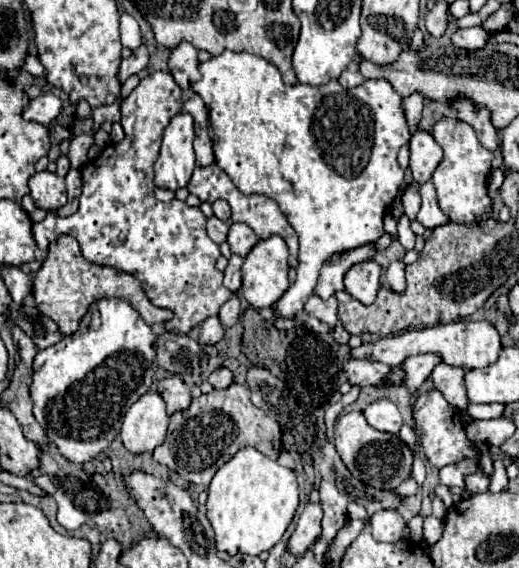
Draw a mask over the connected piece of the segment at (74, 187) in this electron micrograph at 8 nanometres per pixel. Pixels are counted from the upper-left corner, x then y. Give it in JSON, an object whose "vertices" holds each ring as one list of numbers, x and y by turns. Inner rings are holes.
{"vertices":[[69,170,69,174,67,174,67,204,63,208,59,208,55,214,59,214,59,216,73,214,77,208,77,202,79,202,79,192,81,192,79,170]]}

